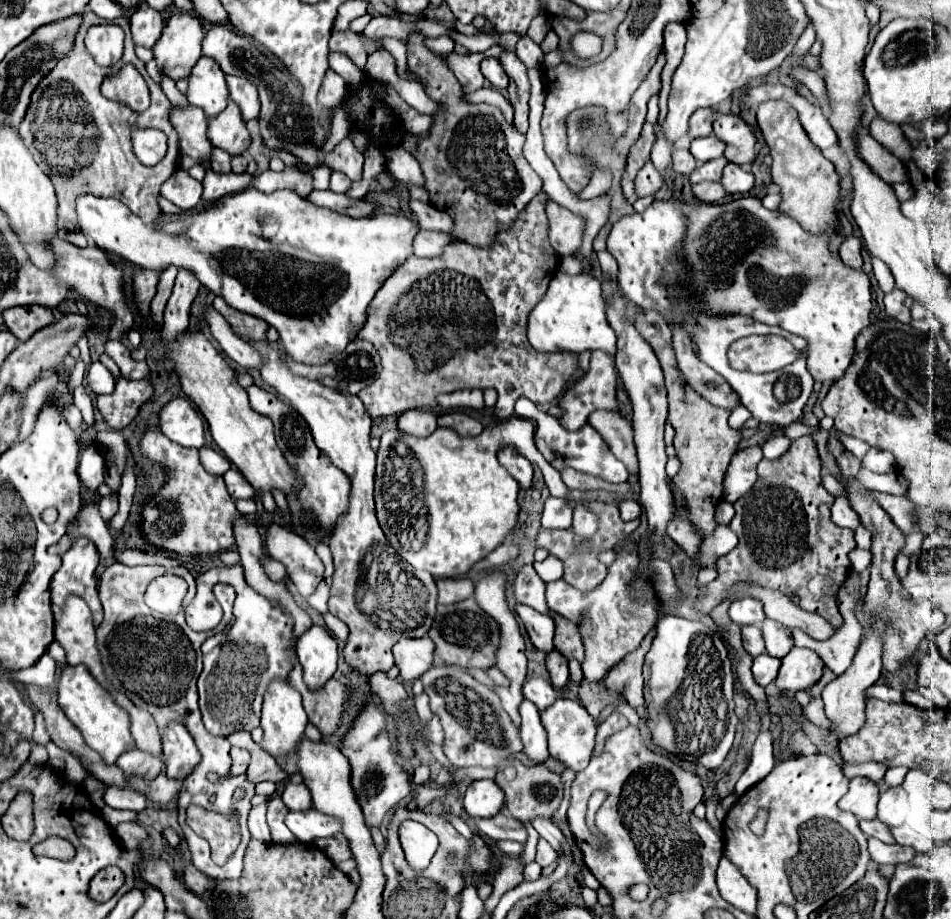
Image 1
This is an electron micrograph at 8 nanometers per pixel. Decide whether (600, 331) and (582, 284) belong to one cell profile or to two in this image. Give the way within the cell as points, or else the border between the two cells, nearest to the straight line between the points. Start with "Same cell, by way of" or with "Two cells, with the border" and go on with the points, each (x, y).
Same cell, by way of (596, 328)

